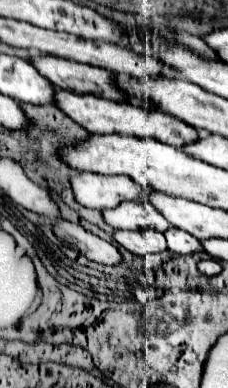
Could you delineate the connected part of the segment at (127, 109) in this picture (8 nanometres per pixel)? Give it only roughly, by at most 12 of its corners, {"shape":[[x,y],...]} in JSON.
{"shape":[[57,90],[57,106],[93,134],[187,146],[199,134],[161,110]]}

